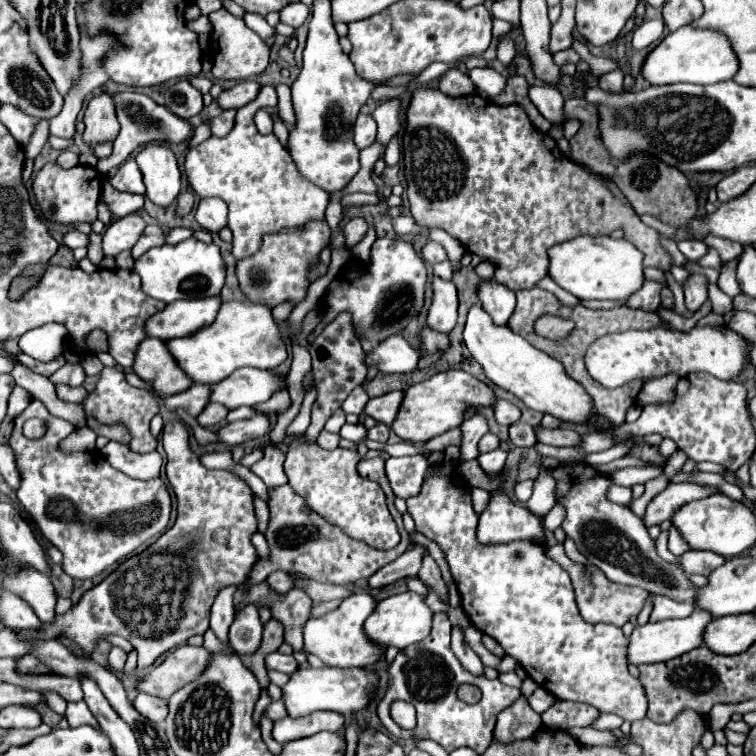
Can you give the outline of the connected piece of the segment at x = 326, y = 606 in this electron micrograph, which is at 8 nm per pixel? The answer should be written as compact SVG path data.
M344 599L340 600L332 600L329 602L324 602L319 605L313 606L311 610L311 618L317 618L323 615L326 615L326 613L336 609L340 603L342 603Z

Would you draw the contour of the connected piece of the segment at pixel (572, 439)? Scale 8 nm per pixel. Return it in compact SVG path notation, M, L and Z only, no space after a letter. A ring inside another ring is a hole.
M534 425L536 441L544 445L554 445L554 447L574 447L580 443L580 435L568 427L562 429L546 429L542 425Z

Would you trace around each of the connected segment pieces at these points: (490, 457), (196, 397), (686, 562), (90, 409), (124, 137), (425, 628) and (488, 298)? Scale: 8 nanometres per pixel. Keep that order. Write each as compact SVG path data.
M496 449L496 451L490 451L490 453L484 453L484 455L478 455L478 461L482 465L482 469L488 473L488 475L496 475L504 469L504 463L506 463L506 451L502 449Z
M194 383L190 389L186 389L182 393L168 395L164 399L164 403L166 403L166 407L170 411L176 411L178 407L184 407L190 415L198 417L204 411L204 407L208 405L208 393L210 393L210 389L212 389L212 385L196 385Z
M688 551L680 557L680 563L688 575L696 573L696 575L706 575L706 577L708 573L712 573L712 569L720 567L724 561L726 561L724 557L710 551Z
M104 369L100 373L100 381L96 385L96 389L90 392L83 401L84 409L88 415L94 415L100 423L112 425L112 423L124 423L130 433L132 433L132 441L130 447L138 453L148 453L156 449L156 437L152 437L150 433L150 419L158 413L160 405L158 405L158 397L152 395L150 391L142 391L142 389L134 389L132 385L128 385L126 377L122 371L118 369Z
M122 91L122 93L112 93L114 105L116 105L116 117L120 123L120 135L114 141L114 151L108 159L98 161L98 171L108 173L112 167L118 167L126 161L126 157L138 149L140 145L146 143L180 143L188 141L192 137L192 129L186 121L170 113L166 107L154 103L148 95L144 93L134 93L134 91Z
M412 591L392 595L388 599L382 599L376 607L376 611L368 617L364 623L364 631L370 641L386 647L398 647L404 649L412 643L420 643L422 639L428 637L432 631L432 609L426 605L426 595L418 595Z
M484 281L478 287L480 303L492 317L496 325L506 325L508 317L514 313L516 307L516 295L506 285L496 281Z

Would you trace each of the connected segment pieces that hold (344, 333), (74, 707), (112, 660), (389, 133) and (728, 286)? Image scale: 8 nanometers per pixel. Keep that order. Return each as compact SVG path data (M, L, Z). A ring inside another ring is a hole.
M340 315L324 329L324 335L318 335L314 339L314 343L310 345L312 375L314 375L314 385L318 391L318 397L312 405L312 423L306 431L310 441L316 441L318 433L324 429L324 421L328 421L328 417L344 403L344 399L350 395L350 391L366 381L364 351L360 347L360 341L354 337L354 329L350 325L352 325L350 317Z
M84 701L68 703L68 709L66 709L66 721L70 723L70 727L80 727L80 725L92 725L92 727L98 727L94 715L90 713L90 709L86 707Z
M112 647L112 651L110 651L110 655L108 655L108 663L106 663L106 667L110 669L110 671L122 671L124 669L124 663L126 663L126 651L121 649L120 647Z
M396 99L378 105L374 111L374 121L378 123L378 139L384 147L390 143L390 139L400 131L400 103Z
M736 257L736 259L729 262L724 262L723 268L720 271L720 279L718 279L720 289L722 289L726 295L730 295L730 297L740 295L740 289L738 289L736 277L734 277L734 275L736 275L738 259L740 259L740 257Z

